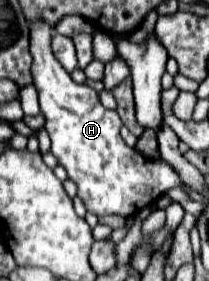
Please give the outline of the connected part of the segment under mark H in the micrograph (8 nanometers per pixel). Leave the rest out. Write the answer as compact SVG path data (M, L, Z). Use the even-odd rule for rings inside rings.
M36 18L30 22L30 54L34 58L32 78L40 96L40 110L46 116L46 130L52 140L52 154L56 156L58 164L66 168L68 178L72 178L78 184L78 196L84 200L88 212L94 212L98 216L106 216L106 214L132 216L144 206L152 204L158 196L162 196L170 188L176 188L176 186L182 188L184 184L180 174L168 162L148 160L136 148L128 148L124 144L118 132L122 126L118 112L104 108L94 88L90 88L88 84L76 84L70 78L70 74L62 68L62 64L52 54L52 46L50 46L52 34L54 34L54 28L42 18Z

